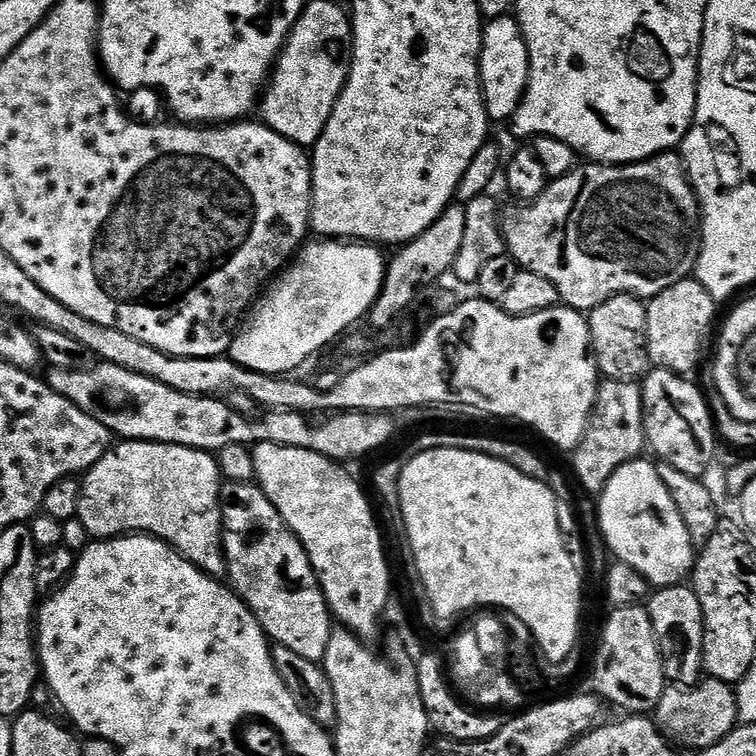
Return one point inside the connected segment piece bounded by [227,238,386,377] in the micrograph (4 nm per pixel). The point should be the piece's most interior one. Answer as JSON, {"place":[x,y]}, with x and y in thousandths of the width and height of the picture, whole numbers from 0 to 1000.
{"place":[434,378]}

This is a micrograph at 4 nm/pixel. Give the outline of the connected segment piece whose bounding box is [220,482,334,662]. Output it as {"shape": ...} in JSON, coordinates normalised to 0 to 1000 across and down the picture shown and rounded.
{"shape":[[[298,639],[291,648],[291,673],[296,692],[296,731],[302,739],[300,766],[312,787],[339,815],[361,853],[378,854],[378,860],[389,860],[389,865],[396,865],[398,870],[427,874],[431,854],[437,854],[442,816],[434,808],[434,798],[399,717],[378,696],[373,680],[362,675],[357,659],[352,659],[337,639]]]}

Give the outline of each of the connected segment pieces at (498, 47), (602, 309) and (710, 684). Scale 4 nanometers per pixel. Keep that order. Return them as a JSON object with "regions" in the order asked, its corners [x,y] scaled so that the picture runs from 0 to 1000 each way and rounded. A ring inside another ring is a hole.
{"regions":[[[[681,20],[649,22],[640,33],[640,49],[635,62],[635,118],[640,126],[647,160],[676,160],[698,119],[700,93],[701,77],[696,66],[696,50]]],[[[808,392],[790,407],[776,414],[778,435],[783,448],[783,470],[788,474],[788,484],[795,499],[806,503],[845,504],[858,491],[857,448],[854,447],[854,415],[857,409],[853,398],[844,392]]],[[[927,898],[923,905],[890,905],[880,909],[865,943],[868,963],[885,984],[896,991],[938,989],[960,976],[976,962],[979,946],[974,910],[954,899]]]]}

